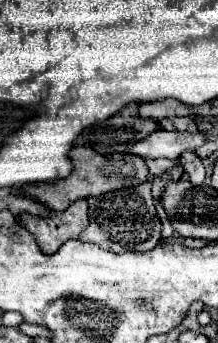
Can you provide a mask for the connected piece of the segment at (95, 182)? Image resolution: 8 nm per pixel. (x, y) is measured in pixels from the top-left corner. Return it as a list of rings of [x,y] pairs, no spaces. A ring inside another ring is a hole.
[[[73,148],[71,150],[71,158],[75,162],[75,168],[71,172],[69,178],[59,180],[59,182],[49,182],[49,184],[39,184],[39,186],[25,186],[23,192],[29,194],[31,198],[47,204],[53,210],[63,212],[69,204],[73,204],[75,200],[81,198],[89,198],[89,196],[101,196],[119,188],[129,188],[135,184],[143,184],[149,178],[149,168],[145,158],[139,158],[135,154],[99,154],[91,148]]]

